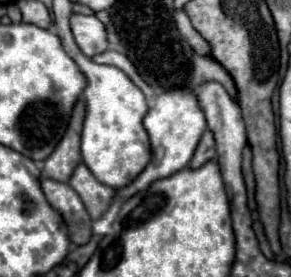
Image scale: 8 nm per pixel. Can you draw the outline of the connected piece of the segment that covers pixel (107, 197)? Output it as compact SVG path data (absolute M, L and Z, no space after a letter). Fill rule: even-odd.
M80 162L68 182L76 192L78 196L82 198L88 214L92 216L92 220L98 220L112 204L114 196L116 196L116 190L98 182L92 172L86 168L84 162Z

